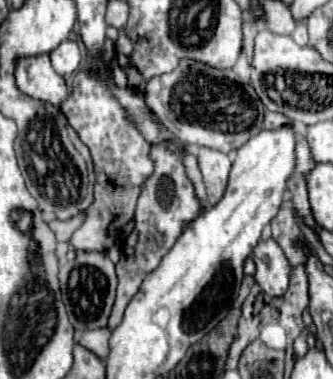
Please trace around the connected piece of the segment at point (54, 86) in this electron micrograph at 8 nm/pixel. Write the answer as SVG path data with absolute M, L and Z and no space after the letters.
M48 55L24 57L16 65L16 85L32 99L60 107L68 99L66 81L52 69Z

